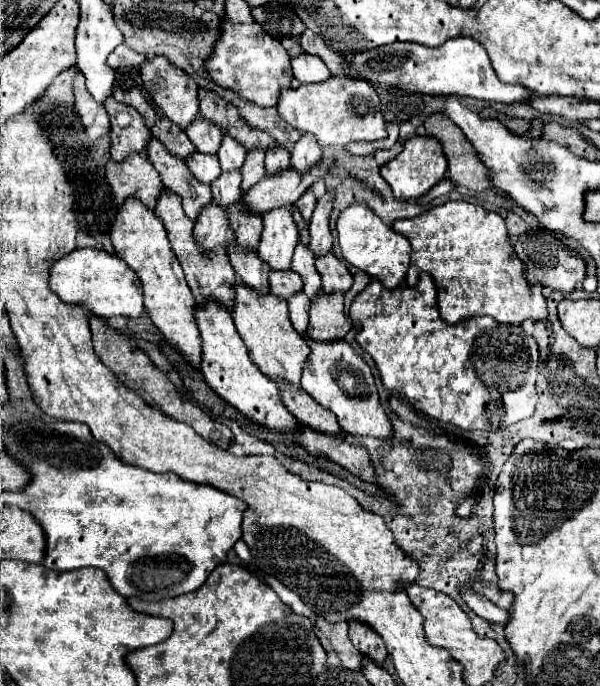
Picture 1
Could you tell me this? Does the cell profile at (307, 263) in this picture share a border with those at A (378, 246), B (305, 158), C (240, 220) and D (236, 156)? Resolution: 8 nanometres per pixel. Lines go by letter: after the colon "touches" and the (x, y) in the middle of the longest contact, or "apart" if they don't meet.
A: apart
B: apart
C: apart
D: apart

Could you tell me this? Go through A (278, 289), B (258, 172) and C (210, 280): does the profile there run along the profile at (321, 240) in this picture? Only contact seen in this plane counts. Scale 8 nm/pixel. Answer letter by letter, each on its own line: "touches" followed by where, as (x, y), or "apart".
A: apart
B: apart
C: apart

